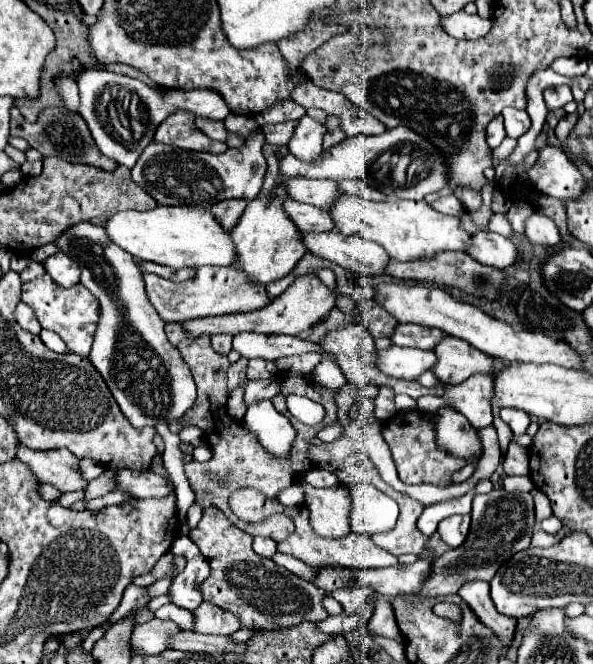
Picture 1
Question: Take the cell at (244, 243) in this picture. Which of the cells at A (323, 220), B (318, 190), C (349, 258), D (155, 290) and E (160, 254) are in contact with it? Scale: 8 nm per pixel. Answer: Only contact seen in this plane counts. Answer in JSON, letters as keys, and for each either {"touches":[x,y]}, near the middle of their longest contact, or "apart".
{"A":{"touches":[289,218]},"B":{"touches":[284,189]},"C":{"touches":[302,242]},"D":{"touches":[247,278]},"E":{"touches":[233,247]}}

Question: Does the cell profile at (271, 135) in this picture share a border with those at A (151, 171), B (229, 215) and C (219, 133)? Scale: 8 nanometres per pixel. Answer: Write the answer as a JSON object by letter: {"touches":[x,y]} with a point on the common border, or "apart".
{"A":{"touches":[263,134]},"B":"apart","C":"apart"}

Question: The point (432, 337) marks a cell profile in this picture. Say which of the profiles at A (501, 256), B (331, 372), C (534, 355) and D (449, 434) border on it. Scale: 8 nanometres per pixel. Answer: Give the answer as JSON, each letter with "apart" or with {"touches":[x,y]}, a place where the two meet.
{"A":"apart","B":"apart","C":{"touches":[425,325]},"D":"apart"}

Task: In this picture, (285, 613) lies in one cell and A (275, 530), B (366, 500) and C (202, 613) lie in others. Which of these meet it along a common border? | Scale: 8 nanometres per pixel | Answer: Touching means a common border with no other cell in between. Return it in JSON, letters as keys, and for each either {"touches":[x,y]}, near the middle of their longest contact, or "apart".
{"A":{"touches":[244,530]},"B":"apart","C":{"touches":[224,610]}}

